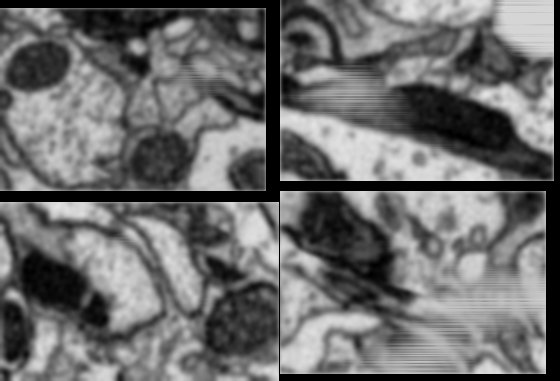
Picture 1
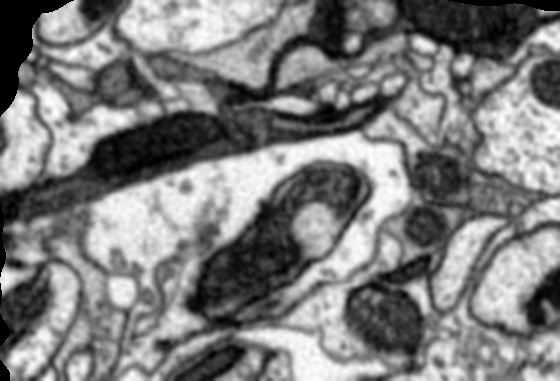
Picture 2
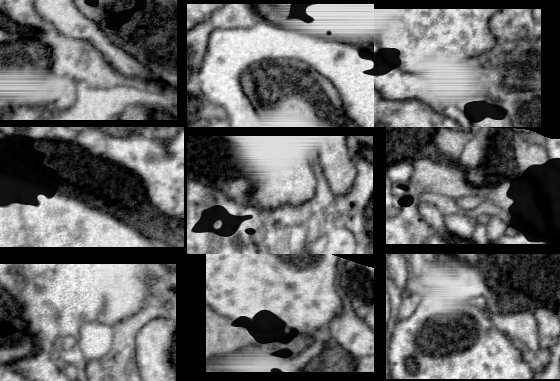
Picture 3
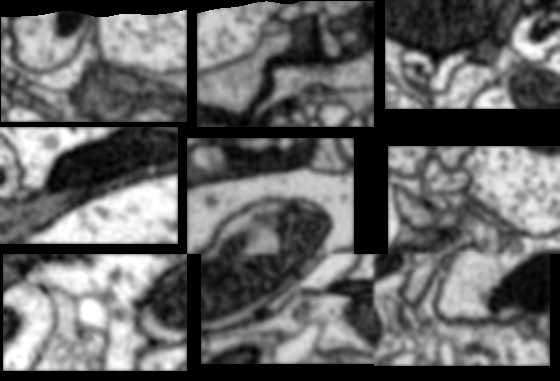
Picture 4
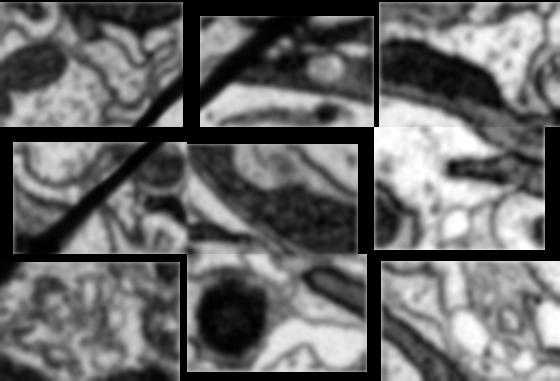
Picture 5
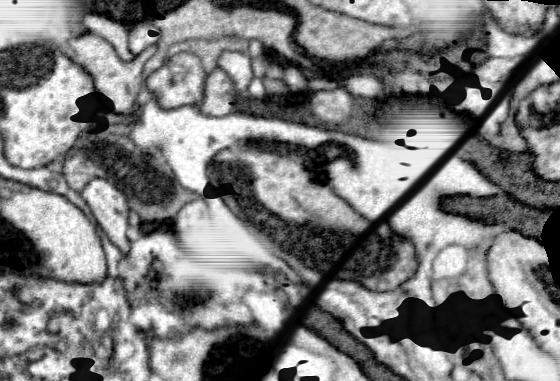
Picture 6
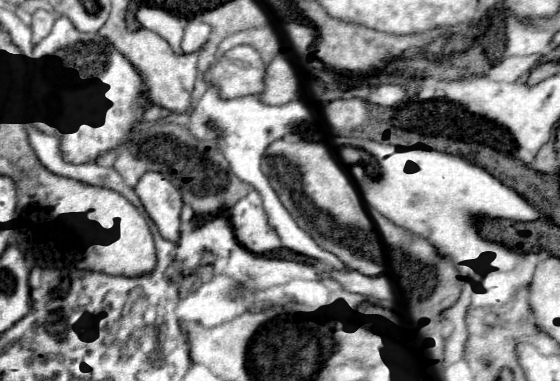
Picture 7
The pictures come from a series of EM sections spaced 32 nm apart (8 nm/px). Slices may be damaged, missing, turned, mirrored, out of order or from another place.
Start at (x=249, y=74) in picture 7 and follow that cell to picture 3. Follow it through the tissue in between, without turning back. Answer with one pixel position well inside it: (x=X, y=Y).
(x=397, y=237)

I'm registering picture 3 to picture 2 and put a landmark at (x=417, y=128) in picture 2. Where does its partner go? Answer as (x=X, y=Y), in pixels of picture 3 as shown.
(x=201, y=14)

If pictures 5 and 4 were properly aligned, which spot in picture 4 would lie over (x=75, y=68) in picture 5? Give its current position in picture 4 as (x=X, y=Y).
(x=499, y=94)

